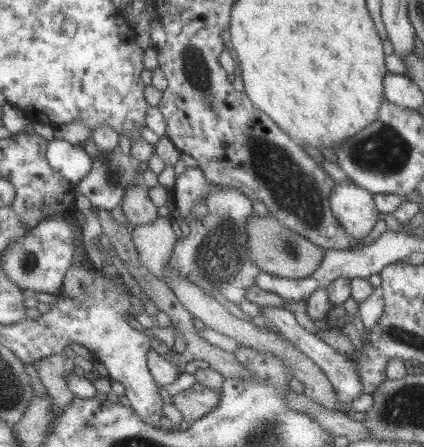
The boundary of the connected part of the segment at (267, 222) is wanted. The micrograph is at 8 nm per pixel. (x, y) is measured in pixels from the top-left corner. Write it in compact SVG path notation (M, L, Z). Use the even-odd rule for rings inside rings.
M253 214L245 223L248 236L248 257L260 268L261 272L282 279L307 278L314 273L321 262L322 249L312 241L285 228L272 215L259 218Z

